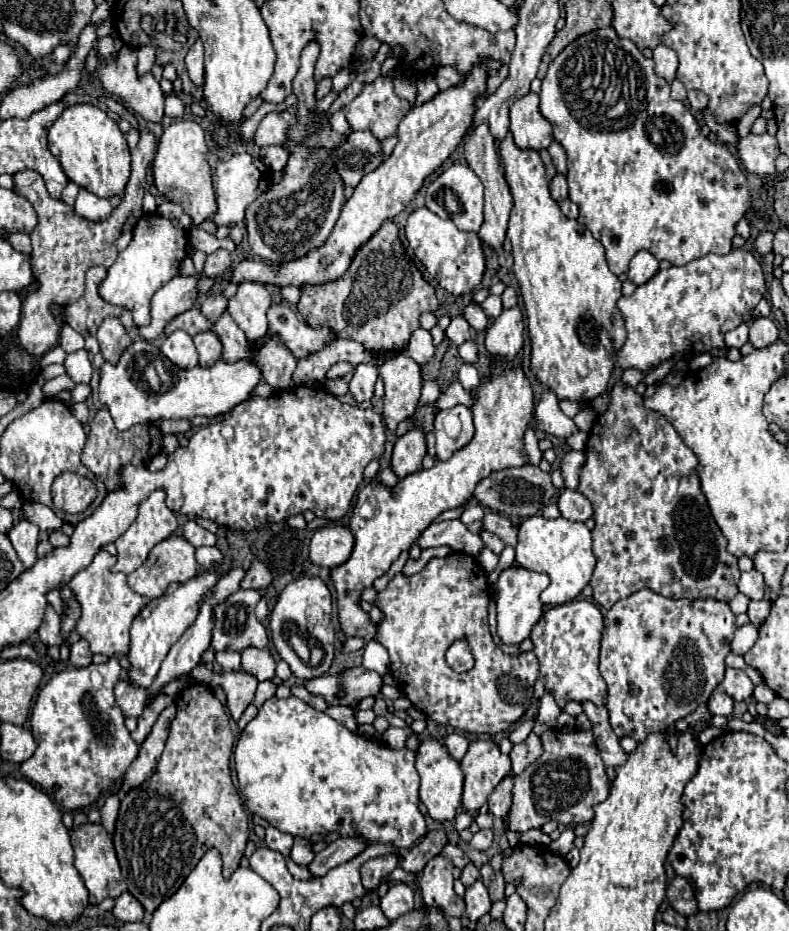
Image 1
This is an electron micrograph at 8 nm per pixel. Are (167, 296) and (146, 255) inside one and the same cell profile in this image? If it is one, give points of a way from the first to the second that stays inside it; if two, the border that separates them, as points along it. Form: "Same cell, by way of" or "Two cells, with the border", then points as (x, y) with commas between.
Two cells, with the border (136, 328), (150, 324), (151, 300), (154, 293), (166, 285), (168, 281), (181, 274)

